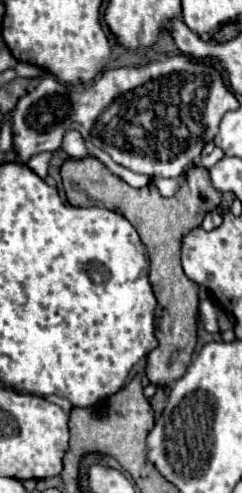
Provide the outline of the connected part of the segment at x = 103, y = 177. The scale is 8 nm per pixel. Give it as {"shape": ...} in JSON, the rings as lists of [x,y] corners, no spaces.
{"shape":[[[97,158],[83,160],[67,160],[61,166],[61,178],[65,186],[65,194],[71,206],[101,206],[125,216],[135,230],[139,232],[141,242],[145,244],[151,258],[149,280],[157,298],[155,308],[155,338],[159,346],[147,354],[145,374],[151,384],[165,388],[179,380],[195,352],[197,344],[197,306],[199,306],[199,286],[187,280],[181,268],[181,240],[193,228],[199,228],[205,214],[217,210],[221,204],[221,192],[211,188],[211,180],[207,170],[189,168],[185,184],[177,190],[175,196],[163,198],[157,188],[151,184],[147,188],[131,188],[121,178],[113,176],[103,162]]]}

